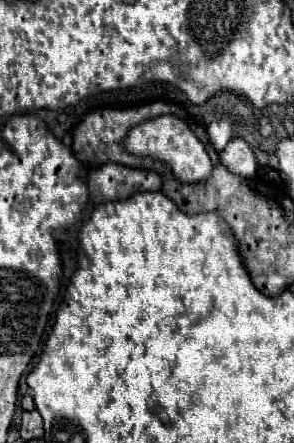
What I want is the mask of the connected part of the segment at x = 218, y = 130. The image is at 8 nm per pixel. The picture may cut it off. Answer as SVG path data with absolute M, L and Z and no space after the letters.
M215 120L206 127L206 130L209 142L217 152L221 152L232 138L232 127L227 120Z

